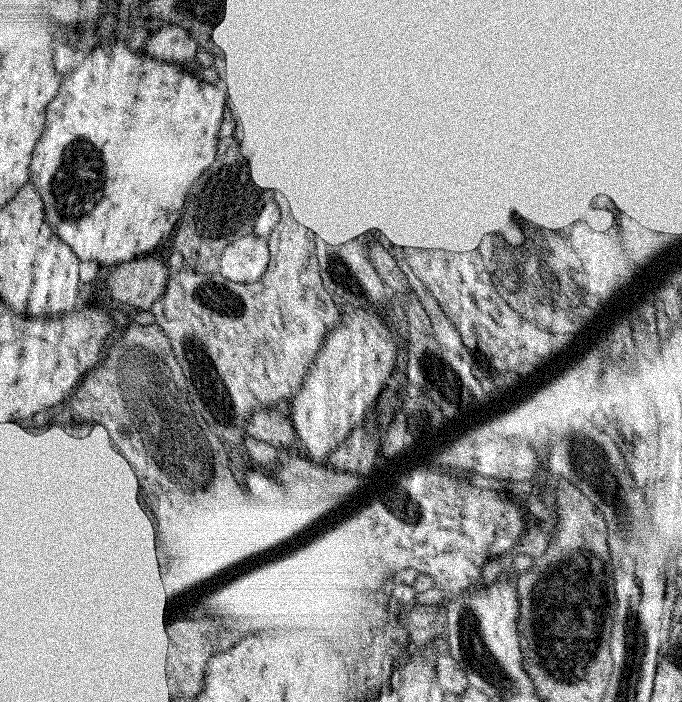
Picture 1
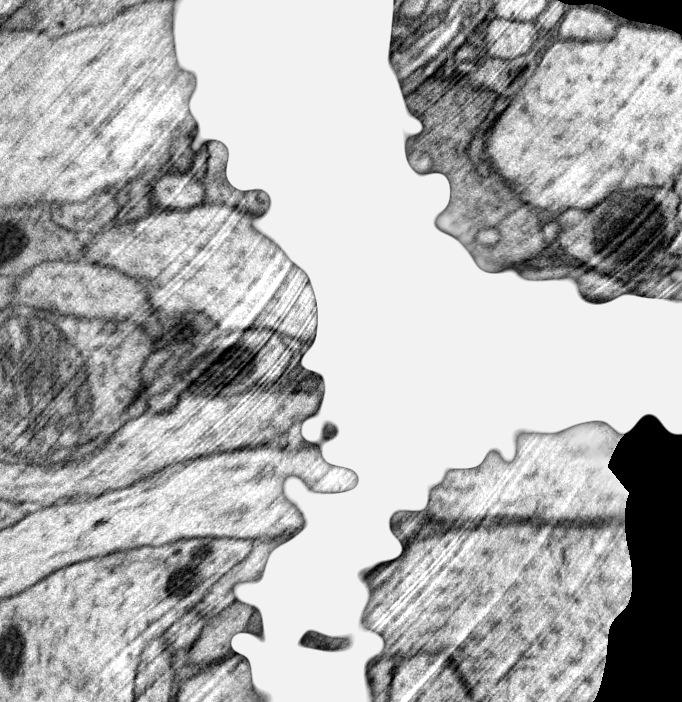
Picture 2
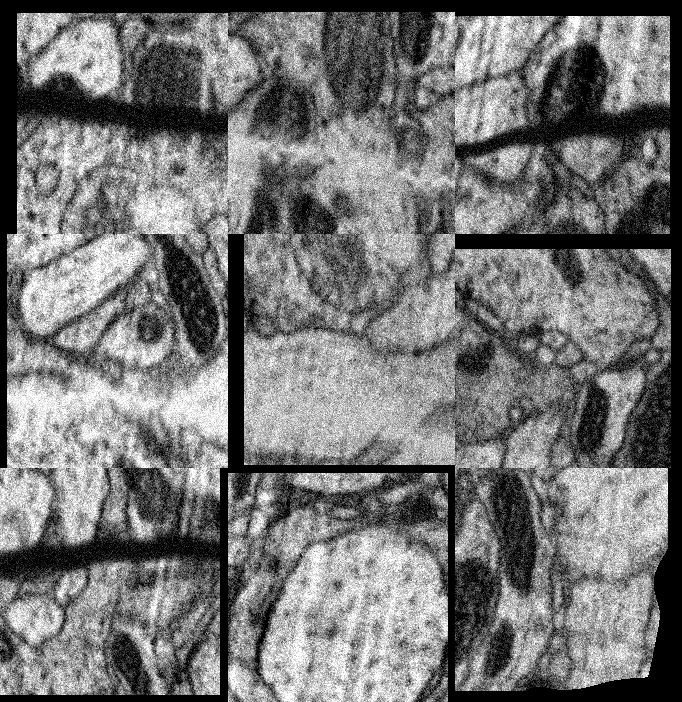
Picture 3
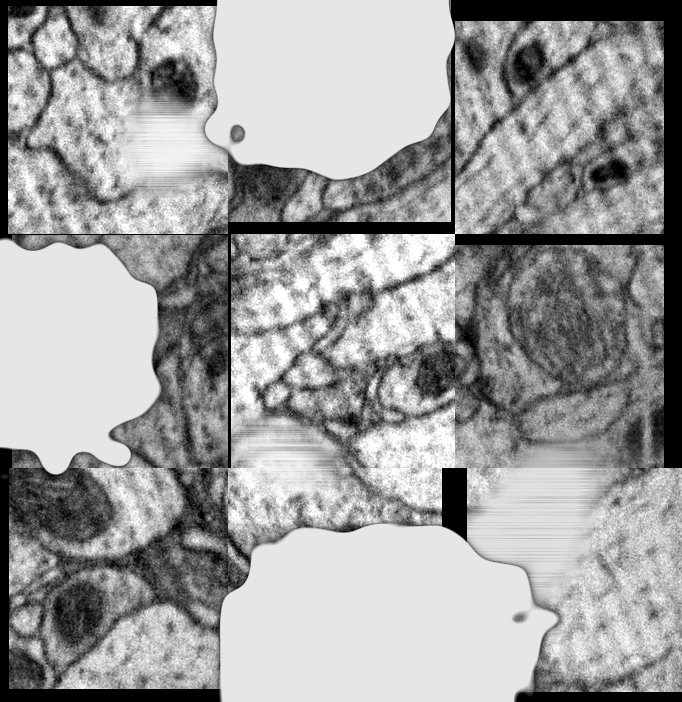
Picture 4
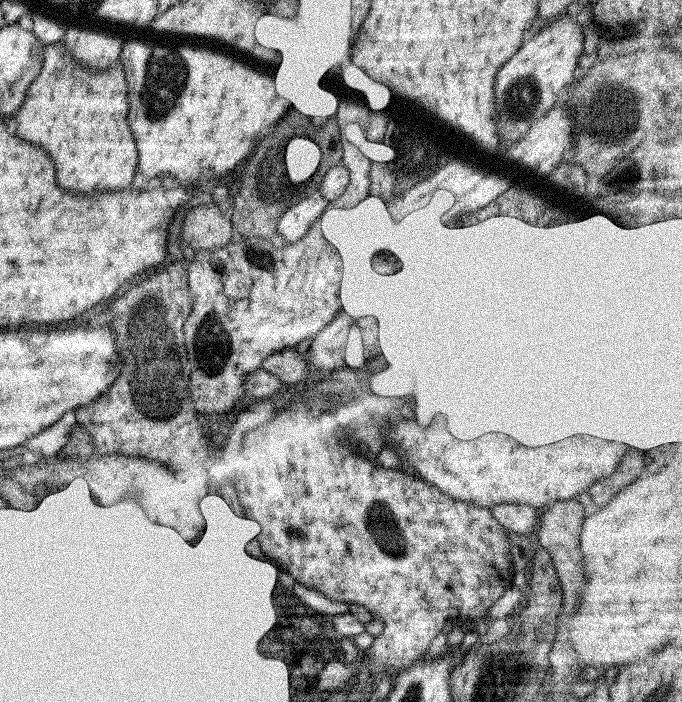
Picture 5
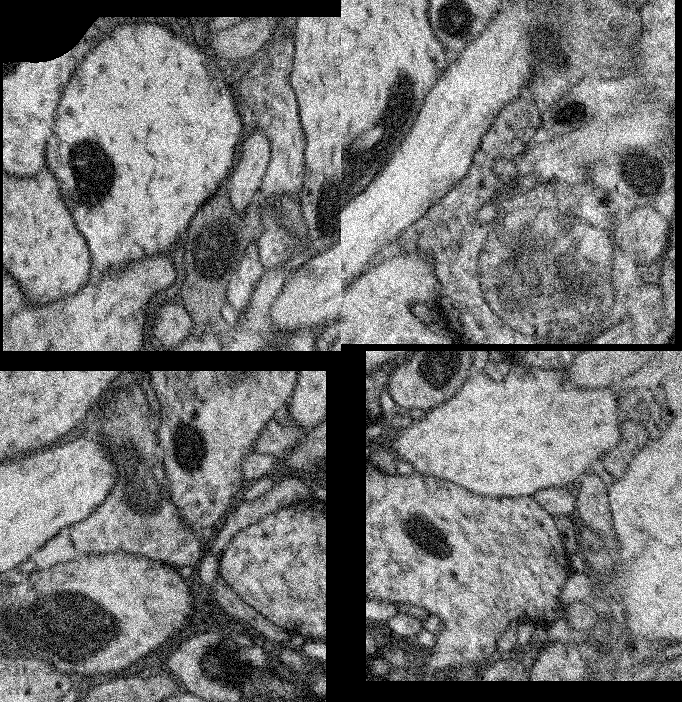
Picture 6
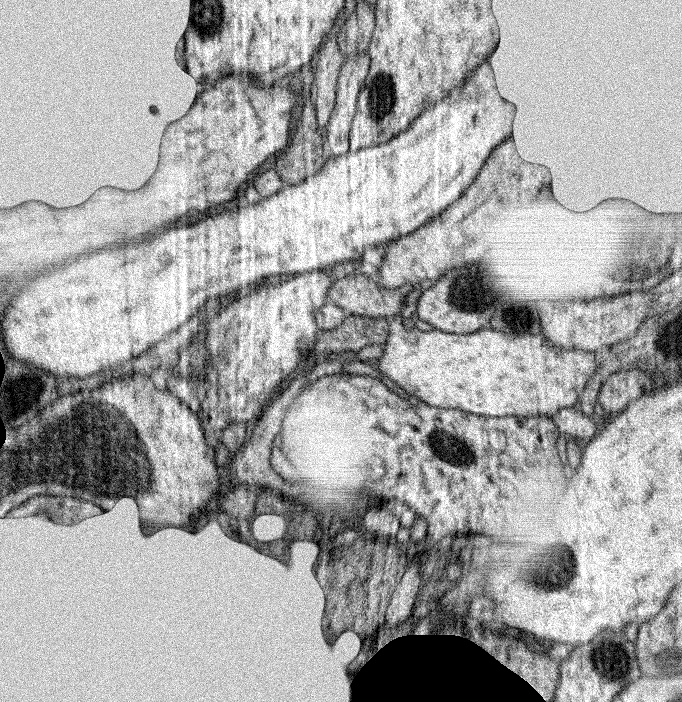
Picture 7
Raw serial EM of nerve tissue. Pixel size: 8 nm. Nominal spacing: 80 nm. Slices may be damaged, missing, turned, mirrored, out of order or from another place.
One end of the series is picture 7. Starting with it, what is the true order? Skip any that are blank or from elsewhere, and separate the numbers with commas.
7, 2, 4, 6, 5, 1, 3

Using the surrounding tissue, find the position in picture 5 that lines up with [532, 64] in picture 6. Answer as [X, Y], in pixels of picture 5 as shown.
[590, 128]

